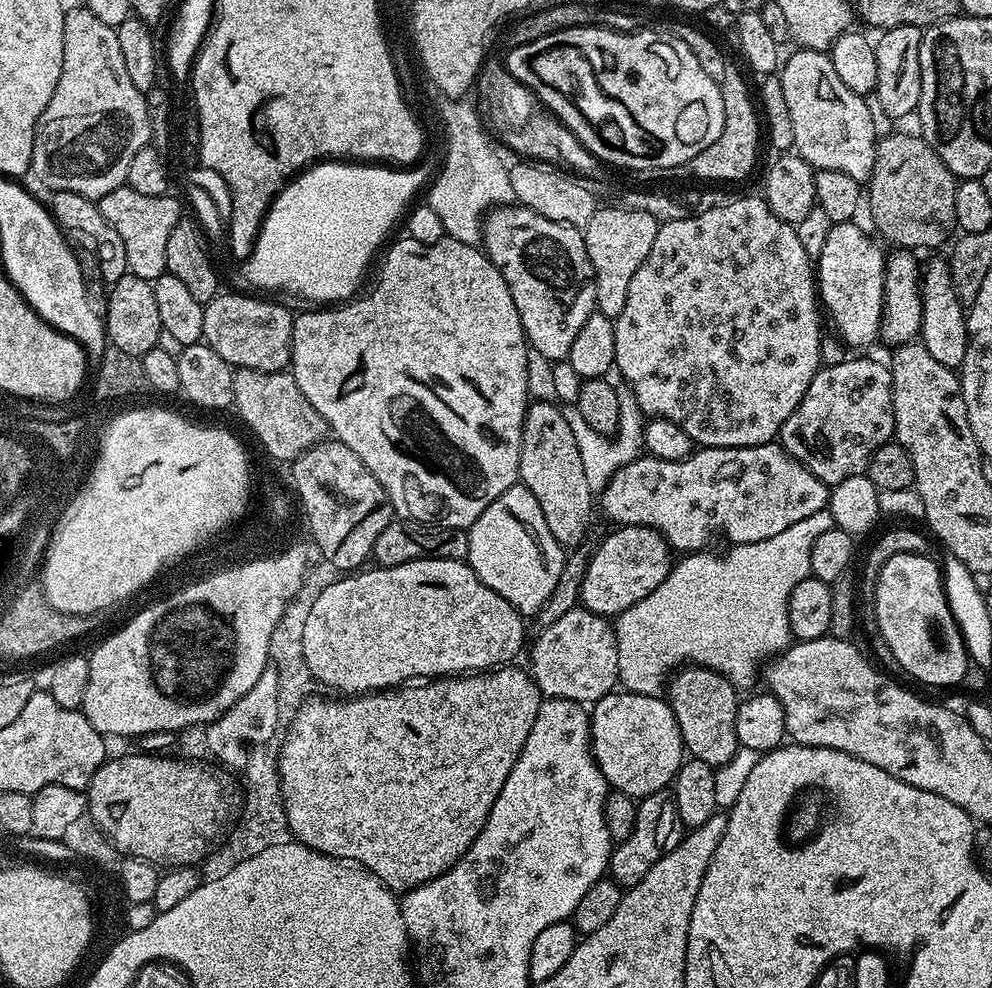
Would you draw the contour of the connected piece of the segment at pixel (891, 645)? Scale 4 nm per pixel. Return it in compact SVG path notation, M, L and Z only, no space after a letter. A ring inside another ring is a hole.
M894 554L876 579L876 624L892 656L924 684L957 684L969 666L968 647L947 604L942 568L927 554Z

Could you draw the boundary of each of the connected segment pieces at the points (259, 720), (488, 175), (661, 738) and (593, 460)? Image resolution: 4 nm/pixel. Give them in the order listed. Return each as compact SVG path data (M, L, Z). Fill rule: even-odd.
M273 667L260 672L259 678L249 686L250 694L228 714L226 720L220 720L216 726L207 729L204 735L205 751L217 763L230 770L244 769L244 748L255 744L256 740L264 740L270 732L280 727L282 711L278 702L278 678Z
M448 102L444 108L444 124L448 127L448 157L444 169L431 181L426 202L444 223L445 233L451 239L479 245L486 217L497 206L508 206L516 199L510 190L509 165L500 161L494 149L488 148L485 125L471 103Z
M627 690L609 692L591 705L590 739L592 756L602 770L609 789L633 798L643 798L655 792L665 791L676 779L678 770L686 759L686 749L682 734L678 730L678 722L674 718L674 710L668 705L667 699L660 696L647 696Z
M627 387L619 389L618 398L618 426L613 436L603 436L598 430L592 429L582 414L575 406L568 406L563 409L566 422L570 422L570 430L574 430L574 442L578 442L578 454L582 454L582 470L586 473L586 482L590 482L590 490L594 494L603 492L608 485L608 480L618 474L636 457L641 455L644 447L644 426L646 417L636 404L634 394Z

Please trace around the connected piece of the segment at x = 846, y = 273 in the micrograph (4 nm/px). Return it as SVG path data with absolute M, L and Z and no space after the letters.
M849 222L846 224L833 224L832 229L830 230L830 234L826 234L826 243L822 245L822 254L820 257L814 261L814 275L816 278L816 287L818 289L818 300L822 305L823 311L826 313L827 319L828 316L832 319L832 324L836 327L835 335L839 337L841 341L849 349L852 348L864 348L867 344L877 343L878 340L878 329L880 326L880 315L884 312L884 262L886 259L886 252L883 252L882 249L879 248L881 245L877 243L875 239L871 240L870 237L867 236L866 233L863 232L862 229L859 228L859 223Z

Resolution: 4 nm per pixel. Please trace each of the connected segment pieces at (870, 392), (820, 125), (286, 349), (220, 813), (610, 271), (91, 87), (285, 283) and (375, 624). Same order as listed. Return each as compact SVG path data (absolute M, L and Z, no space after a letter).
M845 358L836 365L821 367L814 374L802 402L786 418L780 427L778 443L789 452L799 464L805 464L823 484L835 486L846 478L854 478L867 473L868 459L878 450L878 446L889 443L895 437L894 402L892 401L892 369L880 360L851 360Z
M800 48L792 57L783 61L782 67L779 69L778 75L782 82L782 94L786 94L786 106L790 109L790 123L794 126L794 152L795 155L801 156L806 163L812 165L813 169L819 170L829 168L830 170L838 170L842 174L850 174L850 178L866 182L871 178L874 170L874 158L876 157L876 146L878 137L875 134L874 124L871 121L871 115L866 108L866 102L863 96L854 94L854 90L850 90L850 86L842 83L842 78L838 78L837 72L834 70L834 62L831 55L827 51L816 52L812 48Z
M218 294L210 303L204 305L204 338L203 343L206 343L214 349L217 354L222 357L226 363L231 364L233 369L249 368L250 370L258 370L259 372L283 372L289 367L292 358L292 322L294 319L293 313L285 310L281 304L273 302L271 299L259 300L259 295L250 294L254 296L224 296L225 294Z
M148 754L131 755L116 757L113 755L111 758L105 759L103 766L96 771L92 781L88 783L86 789L88 798L87 815L90 817L91 823L97 824L100 827L100 831L108 837L108 842L113 849L120 851L121 848L124 854L128 856L137 856L143 860L149 860L150 863L163 866L165 869L199 865L199 860L206 859L216 847L225 843L226 834L233 829L233 825L238 820L238 809L242 804L242 792L238 786L236 789L236 780L232 777L235 775L212 762L204 763L201 768L194 768L188 764L168 764L168 760L152 758Z
M617 206L617 208L597 207L594 218L584 225L584 245L590 258L592 278L596 281L596 311L615 317L622 314L622 306L626 306L626 293L630 290L630 282L638 271L638 266L646 262L646 254L650 254L654 246L654 234L658 234L661 221L655 220L642 210L634 210Z
M83 6L69 7L62 17L60 33L62 50L62 74L58 74L58 86L46 110L36 123L34 146L32 147L31 175L50 186L53 192L70 190L82 194L87 200L100 201L110 190L118 190L128 183L128 171L134 154L149 143L148 136L153 135L149 120L149 101L145 93L130 82L126 71L126 62L122 59L122 50L118 47L116 29L106 26L90 10Z
M320 162L301 171L295 179L285 184L264 217L264 224L260 228L264 240L257 236L256 241L259 242L260 248L254 244L252 246L252 252L248 255L252 264L246 264L248 276L256 280L256 290L269 288L269 293L272 294L293 292L305 296L310 302L328 299L332 299L328 300L332 302L347 301L353 295L351 292L359 286L372 255L381 251L380 243L387 238L388 231L396 224L396 219L400 215L401 219L413 203L412 195L428 183L424 179L424 172L419 172L416 166Z
M415 560L406 562L402 566L369 567L367 570L356 570L351 574L341 575L333 579L331 583L325 583L316 597L312 596L309 603L309 612L304 615L302 626L302 651L305 655L306 666L309 667L313 681L317 685L325 684L328 688L334 688L335 693L349 696L367 694L407 685L409 682L420 682L425 678L447 678L461 674L480 674L485 670L499 668L507 665L520 652L524 644L525 617L519 610L510 606L506 598L494 594L490 586L483 584L474 574L474 570L463 560Z

